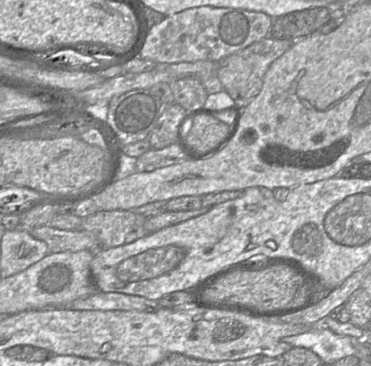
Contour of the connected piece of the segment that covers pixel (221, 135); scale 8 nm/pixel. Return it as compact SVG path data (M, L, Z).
M205 114L197 115L192 120L186 134L186 142L193 150L207 153L217 148L230 134L226 122Z

